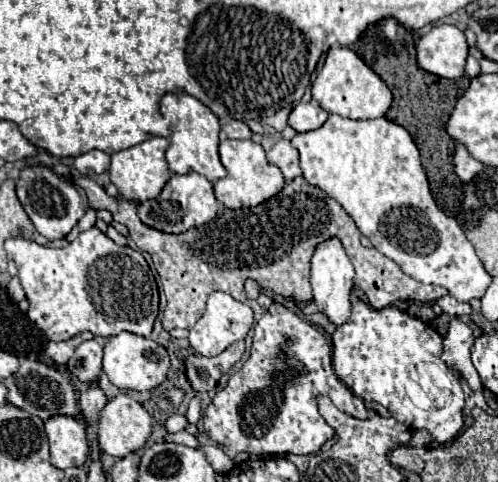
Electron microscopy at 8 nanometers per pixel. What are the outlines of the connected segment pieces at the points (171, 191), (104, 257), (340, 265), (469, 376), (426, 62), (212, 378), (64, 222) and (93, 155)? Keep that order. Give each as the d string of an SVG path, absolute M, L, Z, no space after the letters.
M186 173L186 175L172 175L156 199L138 205L138 215L146 225L160 229L164 233L184 233L190 227L210 223L216 217L218 207L220 203L214 197L212 183L198 173Z
M88 229L62 249L44 247L28 239L8 239L6 253L8 259L12 259L18 267L18 277L30 303L26 315L46 339L66 341L82 331L90 331L94 337L112 337L122 331L150 337L158 315L158 289L154 275L140 251L128 245L116 245L100 229Z
M338 237L326 239L316 245L316 251L312 255L312 269L310 269L310 285L314 291L314 301L318 303L320 311L330 317L334 325L342 325L348 321L350 313L350 291L352 291L352 279L354 279L354 267L340 243Z
M452 319L448 325L448 331L444 335L442 341L442 359L448 367L456 367L458 373L462 375L462 379L466 379L466 383L470 385L472 391L482 391L482 383L480 377L470 361L470 349L474 345L474 335L472 329L462 323L460 319Z
M454 25L432 27L430 33L416 41L416 51L422 69L444 79L458 79L464 75L468 45L462 29Z
M236 341L216 357L188 355L186 375L194 391L212 391L218 385L220 377L228 373L236 361L242 359L242 353L244 353L244 341Z
M46 165L24 167L20 171L20 179L16 181L16 193L18 193L18 199L24 207L24 211L28 213L30 221L34 223L36 231L50 241L66 237L72 231L72 227L78 223L78 219L86 213L82 195L78 193L76 185L72 181L56 175Z
M98 149L88 151L88 153L82 153L74 159L74 167L86 177L100 175L110 167L110 155L104 151L98 151Z

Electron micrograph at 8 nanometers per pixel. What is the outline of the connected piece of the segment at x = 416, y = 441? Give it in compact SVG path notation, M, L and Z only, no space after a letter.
M426 429L412 431L412 439L408 445L411 447L428 447L430 445L430 433Z

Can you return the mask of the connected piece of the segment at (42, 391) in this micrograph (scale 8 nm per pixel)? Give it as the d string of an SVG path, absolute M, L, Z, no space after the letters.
M24 359L20 373L4 379L2 383L8 387L8 403L12 403L32 415L38 415L42 421L46 421L48 417L54 417L54 415L80 417L80 407L74 397L70 379L66 379L62 373L58 373L56 369L52 369L40 361Z

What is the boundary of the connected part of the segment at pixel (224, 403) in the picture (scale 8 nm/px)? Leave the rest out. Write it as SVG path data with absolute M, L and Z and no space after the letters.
M272 303L270 309L260 317L260 321L254 327L254 337L252 337L252 349L250 357L244 363L240 371L236 371L230 379L228 385L218 391L210 405L206 407L202 421L204 421L204 431L212 441L216 441L228 457L236 457L238 453L246 451L252 455L310 455L318 453L322 445L334 437L334 429L324 421L324 417L318 411L318 397L330 397L332 403L356 417L356 419L366 419L372 417L373 411L368 410L365 402L356 397L334 373L332 369L332 345L326 339L324 333L320 333L314 325L308 321L300 319L294 311L286 309L280 303Z

